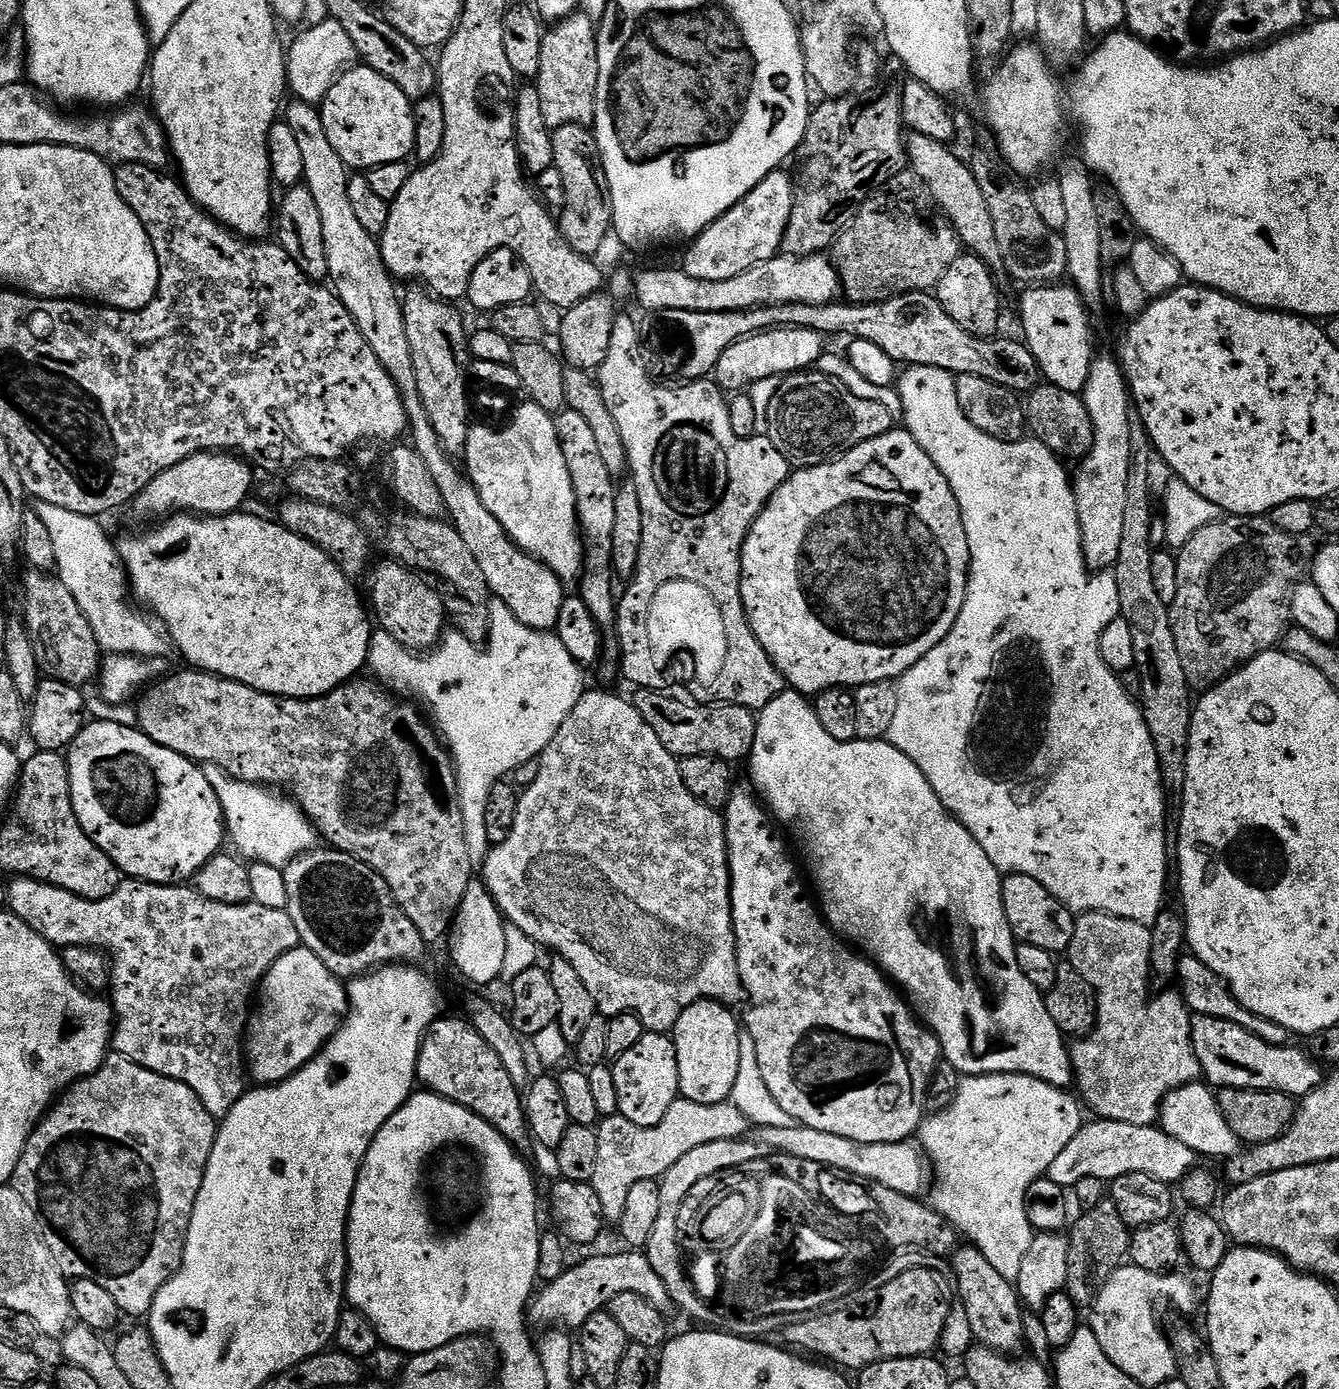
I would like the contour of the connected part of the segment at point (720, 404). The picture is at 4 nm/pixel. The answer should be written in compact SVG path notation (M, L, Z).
M617 315L614 330L610 334L606 362L602 362L598 370L602 398L610 414L614 414L614 422L618 422L622 442L626 446L630 482L638 490L638 499L642 501L642 550L638 554L636 575L627 583L627 589L621 591L616 606L614 635L620 648L620 672L622 676L628 676L637 687L649 685L648 670L652 660L648 634L644 631L644 612L664 583L675 580L700 583L714 596L718 609L724 615L728 639L728 660L723 663L721 676L714 685L717 691L715 699L721 704L737 704L743 708L759 710L785 691L786 685L784 675L776 669L774 662L770 662L766 650L762 650L762 642L758 642L746 618L740 589L740 551L758 514L770 502L778 486L787 482L790 465L767 435L734 434L730 426L728 400L715 379L694 380L679 386L657 382L648 372L644 358L640 355L640 329L641 325L635 324L630 317Z

